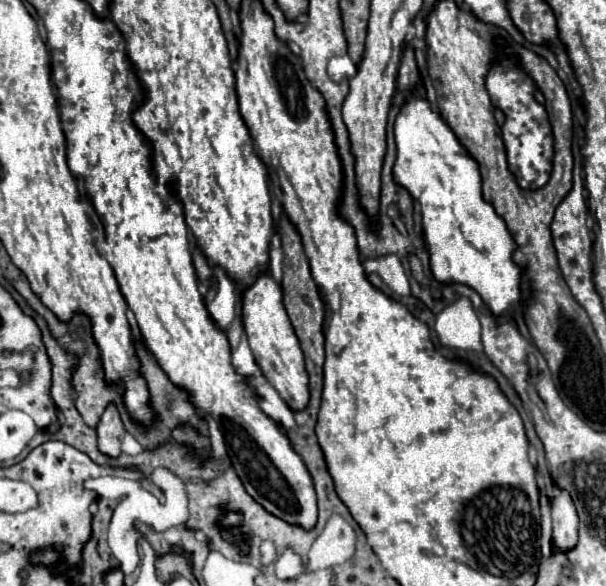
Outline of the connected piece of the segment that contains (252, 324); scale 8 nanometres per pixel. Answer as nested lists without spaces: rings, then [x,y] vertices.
[[[262,272],[250,288],[244,290],[244,306],[242,306],[242,324],[248,336],[248,344],[252,348],[254,360],[260,366],[264,378],[278,390],[282,400],[290,410],[306,408],[308,396],[308,376],[304,368],[304,356],[290,324],[290,318],[284,310],[282,288],[272,278],[270,272]]]

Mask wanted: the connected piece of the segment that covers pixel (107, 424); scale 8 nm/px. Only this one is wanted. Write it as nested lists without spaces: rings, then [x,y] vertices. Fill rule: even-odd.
[[[116,404],[106,406],[106,410],[104,410],[104,414],[96,426],[96,432],[98,432],[100,452],[104,452],[106,456],[118,456],[122,452],[120,444],[122,444],[126,430],[124,430],[124,424],[120,420]]]

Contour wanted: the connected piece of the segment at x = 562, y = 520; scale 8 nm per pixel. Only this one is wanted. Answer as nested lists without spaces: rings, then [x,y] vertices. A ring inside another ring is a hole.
[[[568,490],[552,500],[552,542],[556,548],[572,548],[578,540],[578,514]]]

